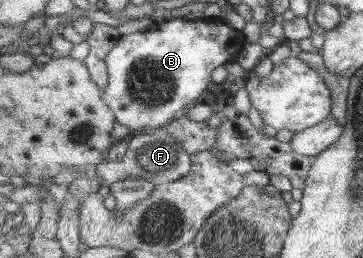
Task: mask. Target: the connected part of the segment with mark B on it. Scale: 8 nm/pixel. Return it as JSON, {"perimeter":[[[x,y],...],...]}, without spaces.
{"perimeter":[[[182,17],[163,19],[161,24],[152,25],[145,31],[123,35],[106,58],[109,82],[107,88],[102,91],[104,103],[113,111],[117,122],[130,129],[131,135],[166,127],[177,116],[177,112],[188,111],[195,105],[199,96],[204,94],[209,84],[213,82],[211,74],[215,68],[237,60],[239,53],[237,48],[233,47],[235,34],[236,30],[227,28],[225,24],[204,22],[200,19],[188,20]]]}

